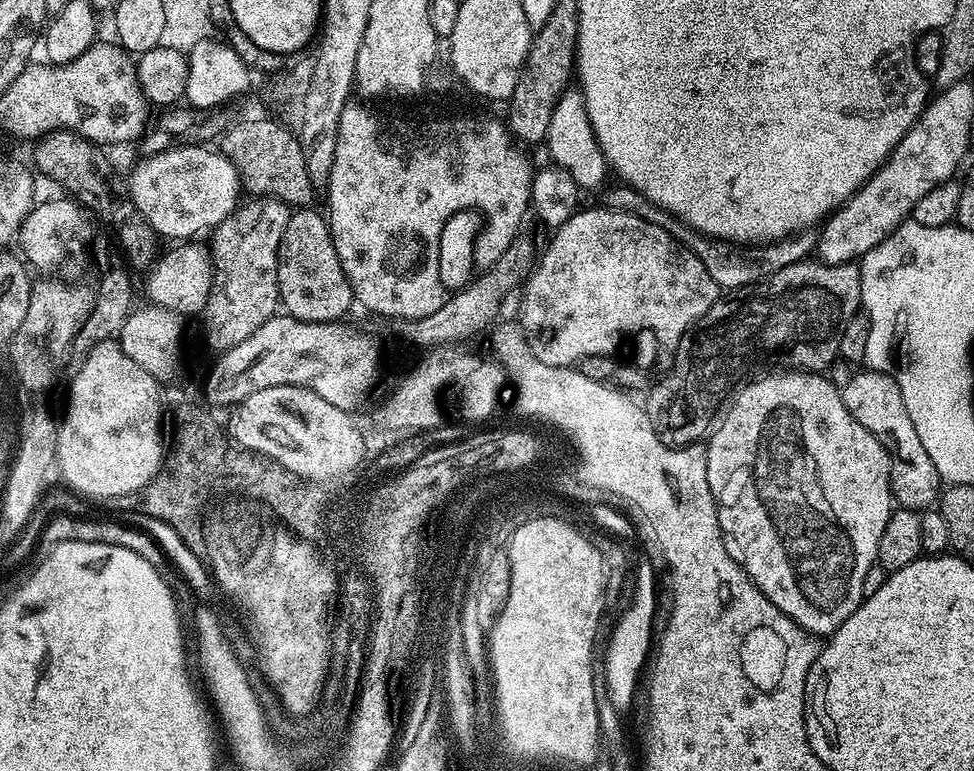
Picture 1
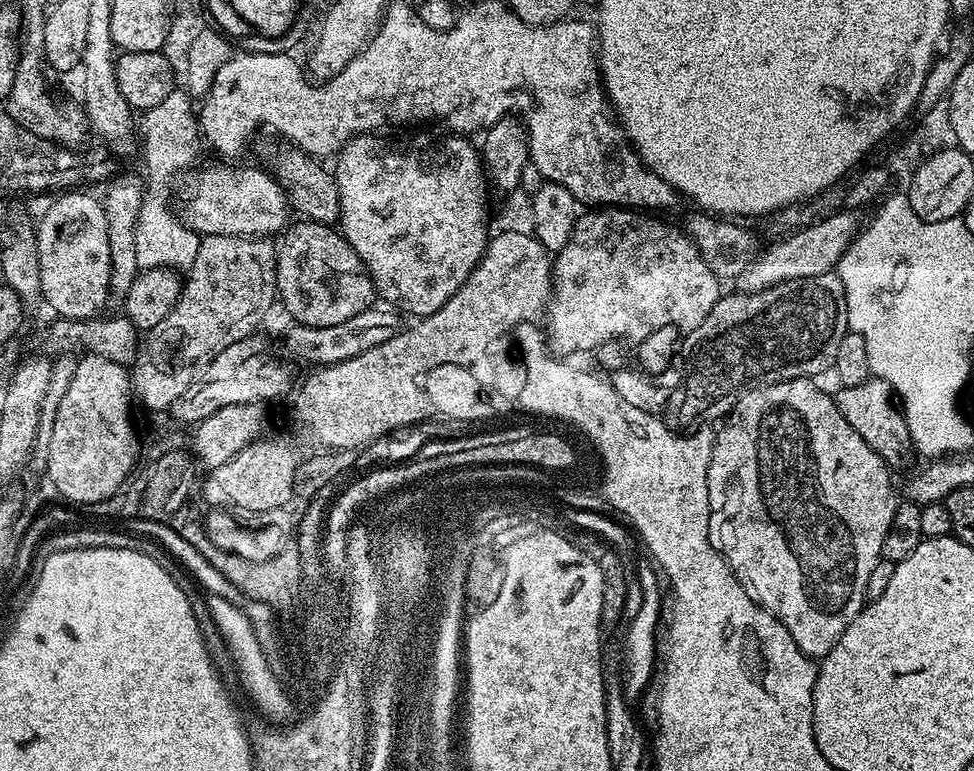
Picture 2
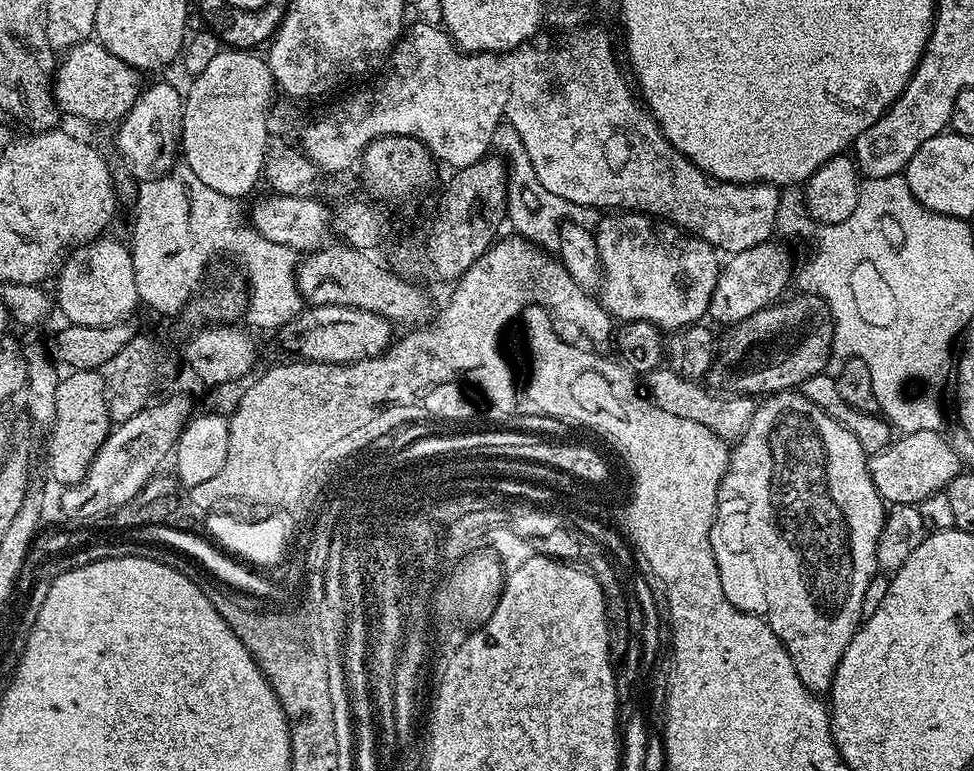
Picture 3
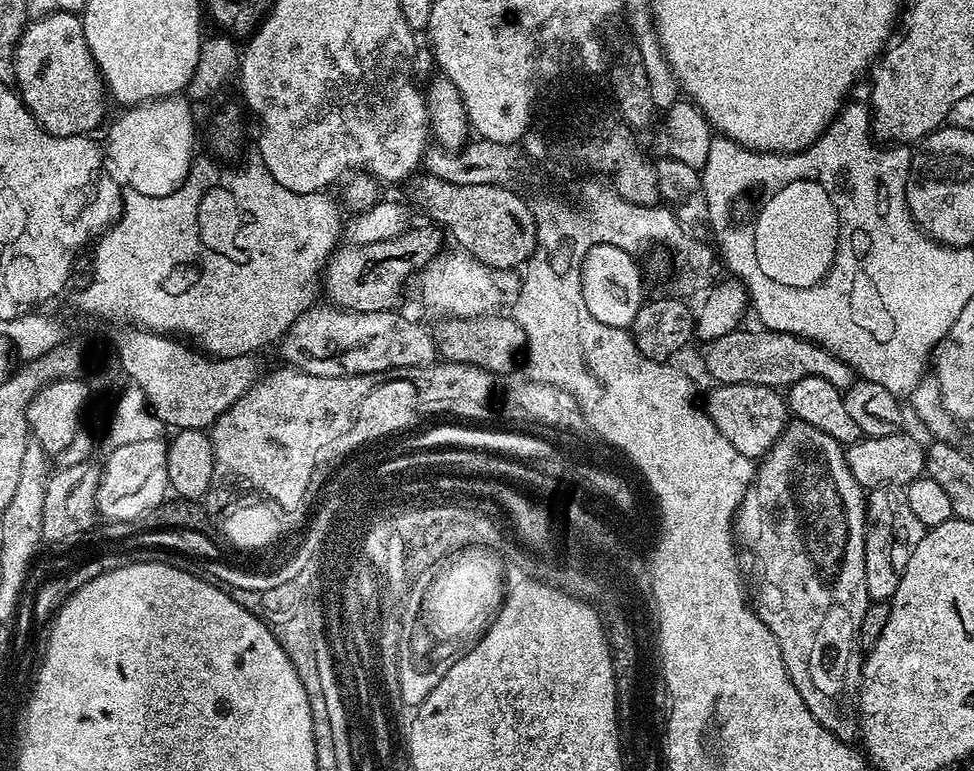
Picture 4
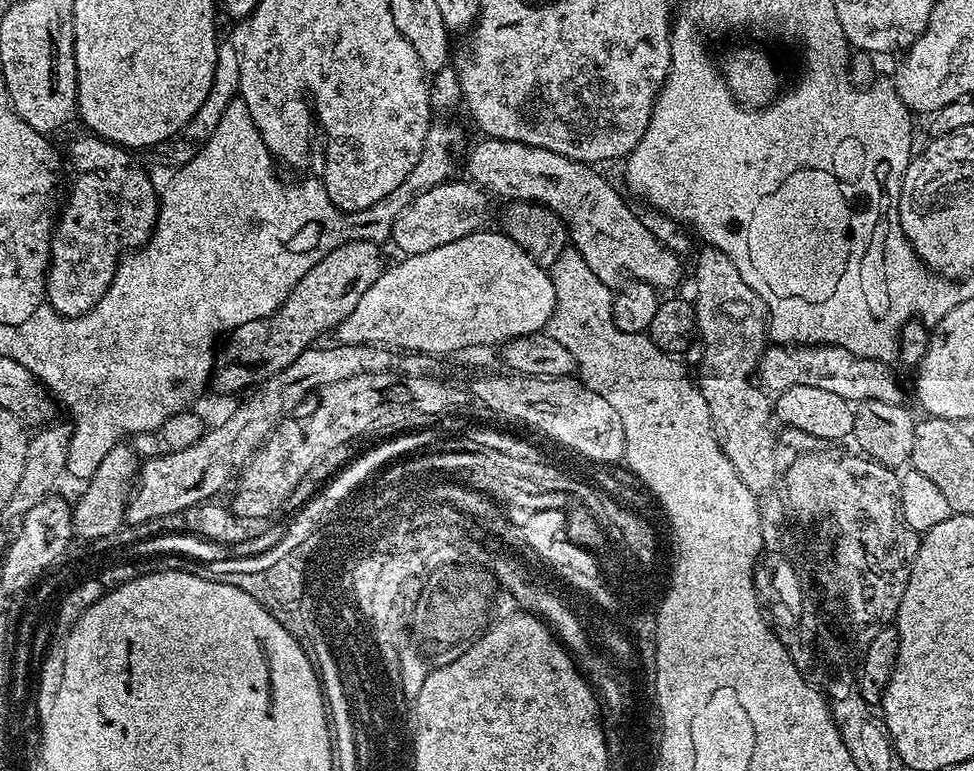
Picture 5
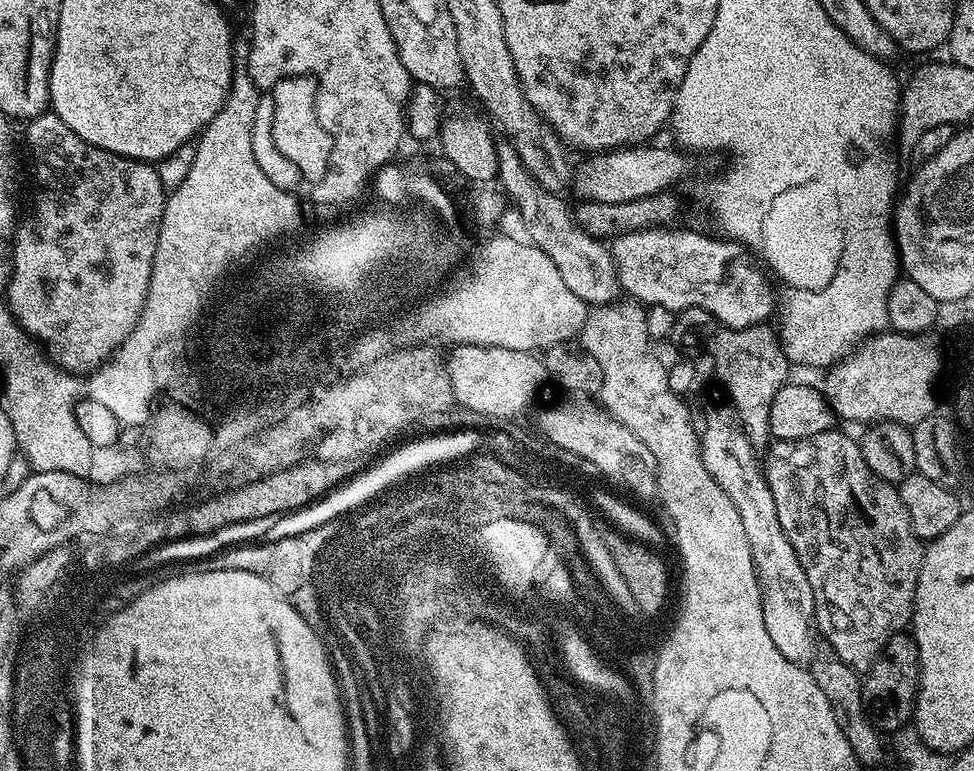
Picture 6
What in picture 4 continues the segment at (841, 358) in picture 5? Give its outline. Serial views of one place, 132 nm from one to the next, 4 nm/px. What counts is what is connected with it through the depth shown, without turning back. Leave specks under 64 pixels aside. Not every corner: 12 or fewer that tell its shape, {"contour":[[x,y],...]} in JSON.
{"contour":[[739,328],[703,347],[719,385],[780,390],[820,377],[846,390],[855,371],[788,332]]}

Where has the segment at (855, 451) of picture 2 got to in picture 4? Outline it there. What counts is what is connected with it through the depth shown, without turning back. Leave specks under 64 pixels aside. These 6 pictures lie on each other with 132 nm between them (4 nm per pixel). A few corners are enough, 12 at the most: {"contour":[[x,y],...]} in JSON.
{"contour":[[793,419],[742,505],[760,621],[861,735],[866,492]]}

